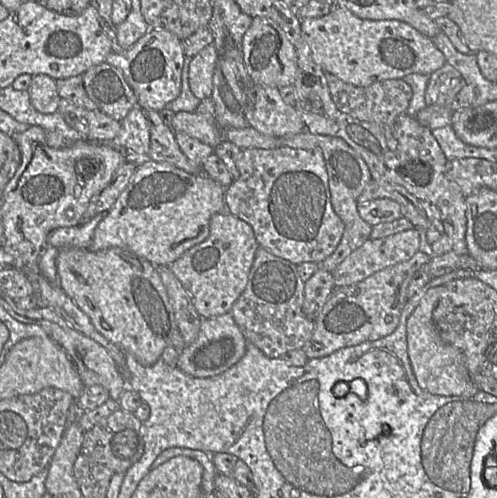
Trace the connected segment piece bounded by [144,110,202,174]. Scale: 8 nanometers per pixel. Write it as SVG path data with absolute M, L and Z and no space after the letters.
M144 110L150 125L150 151L148 158L157 162L170 163L190 174L202 172L200 166L192 163L181 151L175 139L175 132L167 126L159 111Z

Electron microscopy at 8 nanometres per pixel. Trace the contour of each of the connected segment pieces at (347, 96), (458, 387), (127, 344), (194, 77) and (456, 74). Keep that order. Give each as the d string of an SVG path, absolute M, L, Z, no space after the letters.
M329 72L324 73L331 98L337 109L360 121L379 126L384 134L387 147L394 151L397 148L398 142L393 137L393 125L399 115L406 113L412 97L411 87L402 78L385 79L367 87L356 87L340 80Z
M444 286L427 291L407 319L407 348L418 385L425 391L440 396L472 396L478 392L466 367L462 352L445 342L433 320L433 311L444 293Z
M61 247L56 258L60 287L110 342L145 366L155 364L178 329L158 269L145 258L119 247L91 251Z
M214 44L203 48L189 64L189 86L200 100L211 98L213 76L219 62L219 53Z
M447 63L429 75L424 94L425 104L440 106L440 114L428 124L430 130L451 124L451 103L465 85L467 83L460 72Z

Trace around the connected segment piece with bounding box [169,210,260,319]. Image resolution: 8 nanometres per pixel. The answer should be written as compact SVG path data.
M225 210L211 217L208 238L183 253L169 268L190 294L201 318L215 318L230 312L245 290L259 247L252 227Z

